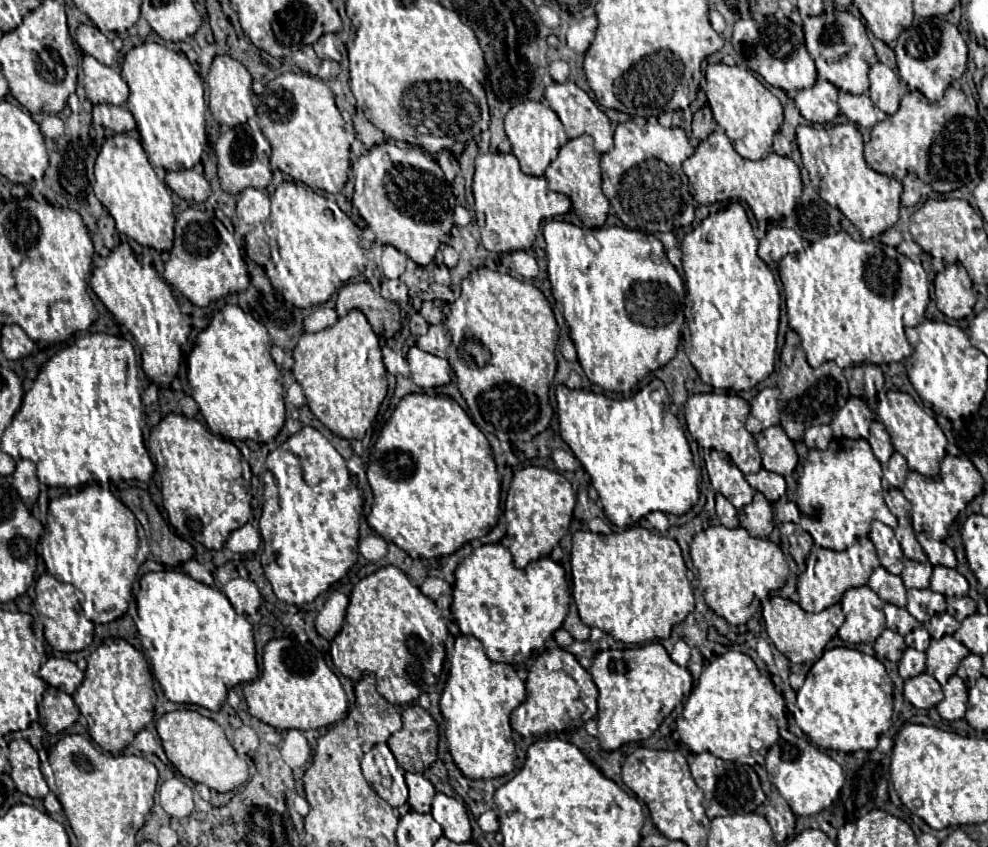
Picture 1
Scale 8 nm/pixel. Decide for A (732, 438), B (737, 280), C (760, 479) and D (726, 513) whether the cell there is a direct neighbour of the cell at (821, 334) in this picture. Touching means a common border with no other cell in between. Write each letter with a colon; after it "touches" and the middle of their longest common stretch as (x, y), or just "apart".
A: apart
B: touches (778, 281)
C: apart
D: apart

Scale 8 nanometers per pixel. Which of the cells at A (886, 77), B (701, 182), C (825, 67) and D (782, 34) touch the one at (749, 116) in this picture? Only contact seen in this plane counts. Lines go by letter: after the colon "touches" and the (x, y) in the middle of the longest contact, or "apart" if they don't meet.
A: apart
B: touches (737, 151)
C: apart
D: touches (744, 66)

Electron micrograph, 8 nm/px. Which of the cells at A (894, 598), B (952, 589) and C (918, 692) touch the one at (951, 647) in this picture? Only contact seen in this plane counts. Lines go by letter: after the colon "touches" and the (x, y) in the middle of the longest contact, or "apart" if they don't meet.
A: apart
B: apart
C: touches (933, 677)

